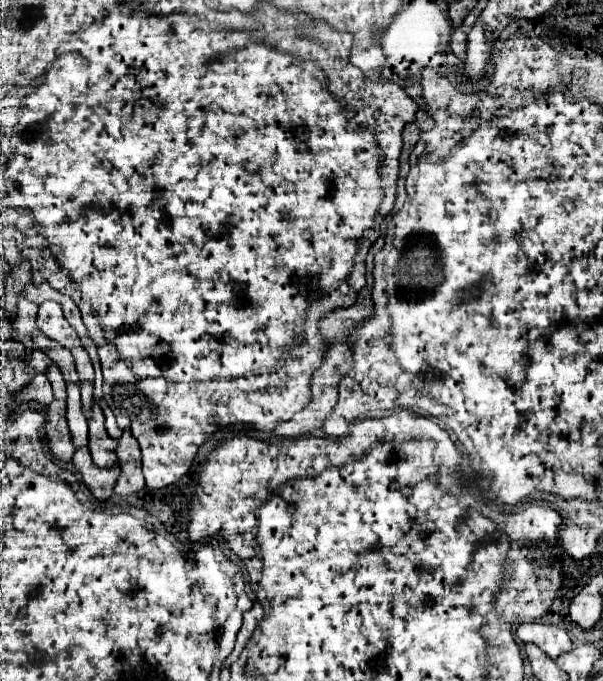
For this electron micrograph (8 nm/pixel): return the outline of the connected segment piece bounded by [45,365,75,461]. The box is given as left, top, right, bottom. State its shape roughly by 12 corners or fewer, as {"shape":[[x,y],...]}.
{"shape":[[57,365],[47,379],[53,403],[47,407],[51,453],[71,461],[75,445],[65,417],[65,381]]}

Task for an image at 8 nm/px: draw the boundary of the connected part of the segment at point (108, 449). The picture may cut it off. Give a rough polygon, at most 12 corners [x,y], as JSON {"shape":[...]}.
{"shape":[[93,403],[89,451],[97,467],[117,465],[117,441],[105,431],[105,417]]}

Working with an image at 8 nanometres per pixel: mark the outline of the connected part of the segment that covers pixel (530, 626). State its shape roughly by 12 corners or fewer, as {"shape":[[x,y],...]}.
{"shape":[[521,623],[517,637],[537,645],[551,659],[571,649],[559,625]]}

